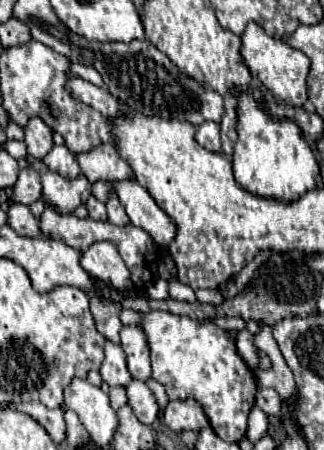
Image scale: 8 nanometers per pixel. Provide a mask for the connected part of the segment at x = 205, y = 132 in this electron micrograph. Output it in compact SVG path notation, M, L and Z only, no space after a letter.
M204 122L198 126L196 132L196 140L200 146L204 146L210 152L222 152L222 144L220 144L220 124L216 122Z

